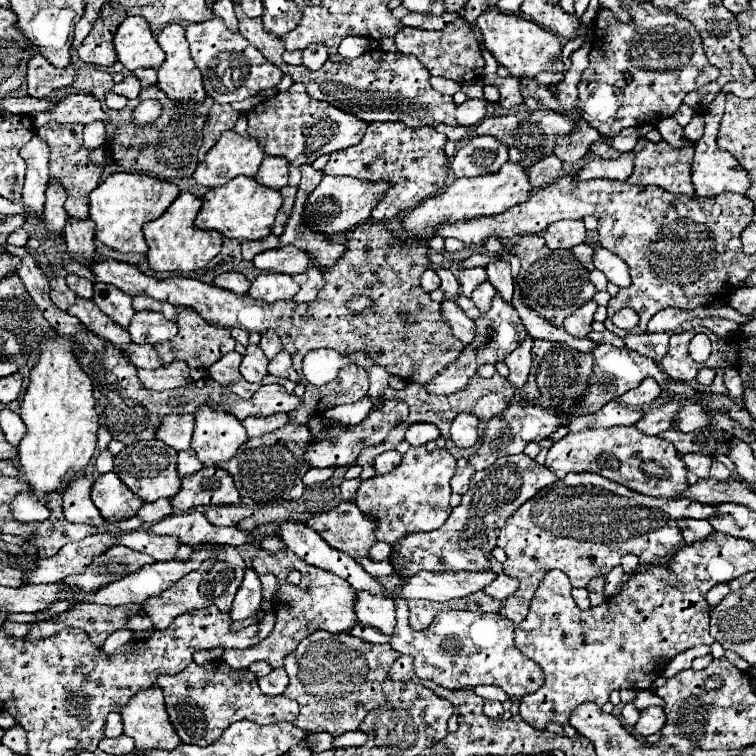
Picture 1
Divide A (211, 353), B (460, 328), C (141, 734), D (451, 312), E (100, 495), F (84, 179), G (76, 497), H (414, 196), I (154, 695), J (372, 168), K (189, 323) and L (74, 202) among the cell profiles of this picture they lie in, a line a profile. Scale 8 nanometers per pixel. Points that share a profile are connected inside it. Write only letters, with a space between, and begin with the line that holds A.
A K
B D
C I
E
F L
G
H J

